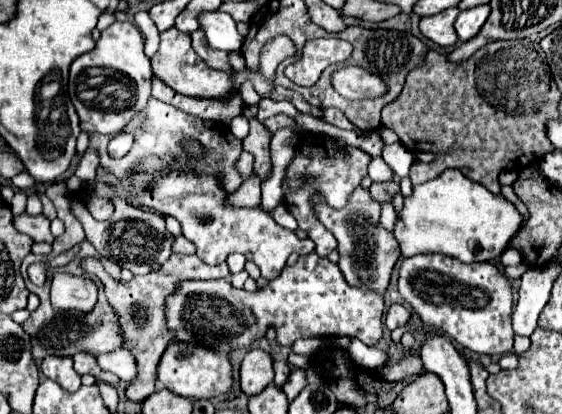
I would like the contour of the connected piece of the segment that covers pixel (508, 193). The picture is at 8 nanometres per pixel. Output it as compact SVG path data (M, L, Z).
M507 185L507 186L501 187L501 193L503 194L503 196L506 199L508 199L509 201L511 201L516 206L516 208L518 209L518 211L523 216L523 222L522 222L522 224L520 226L520 229L523 228L525 226L527 220L528 220L528 217L529 217L529 212L528 212L526 206L517 197L517 195L515 194L512 186Z

